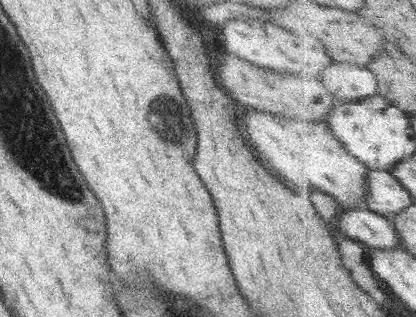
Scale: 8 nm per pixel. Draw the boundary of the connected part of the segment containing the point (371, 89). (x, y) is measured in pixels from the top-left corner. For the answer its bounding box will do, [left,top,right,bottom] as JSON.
[323,62,378,103]

